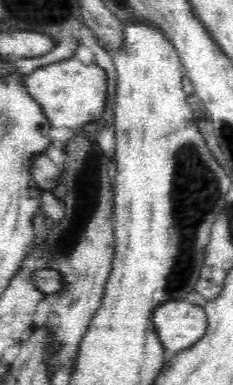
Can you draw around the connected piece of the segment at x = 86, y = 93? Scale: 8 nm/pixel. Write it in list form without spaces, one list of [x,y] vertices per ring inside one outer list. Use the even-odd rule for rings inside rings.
[[[69,57],[59,62],[41,66],[24,76],[23,82],[29,95],[41,105],[49,124],[55,128],[78,129],[79,127],[102,118],[107,102],[107,74],[101,66],[83,64]]]

